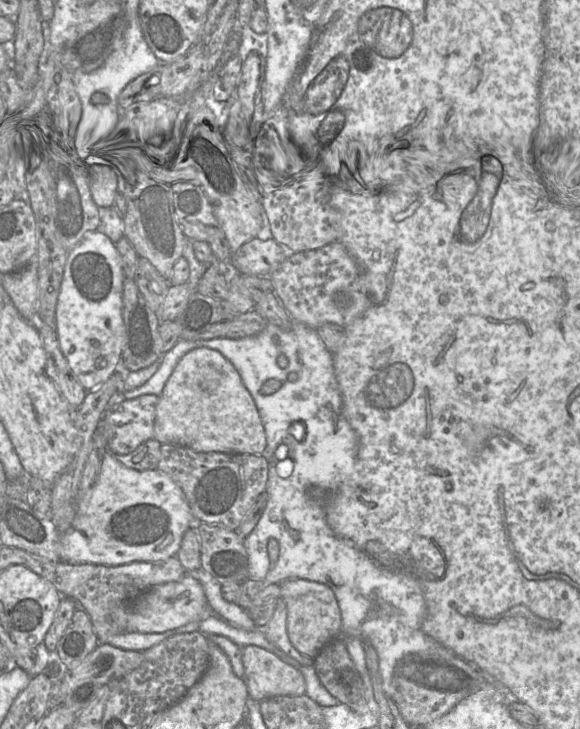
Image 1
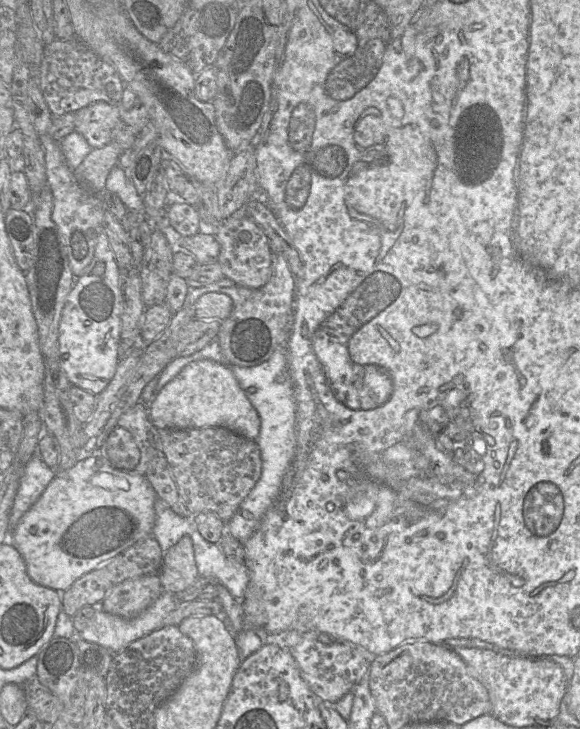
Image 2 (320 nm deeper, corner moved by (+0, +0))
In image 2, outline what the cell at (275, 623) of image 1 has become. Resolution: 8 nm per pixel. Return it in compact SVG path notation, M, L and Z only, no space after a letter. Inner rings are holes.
M302 633L302 641L289 650L310 690L324 703L335 704L347 693L353 692L364 677L369 675L371 664L377 655L344 640L334 640L331 644L325 644L318 640L318 634L324 633Z

